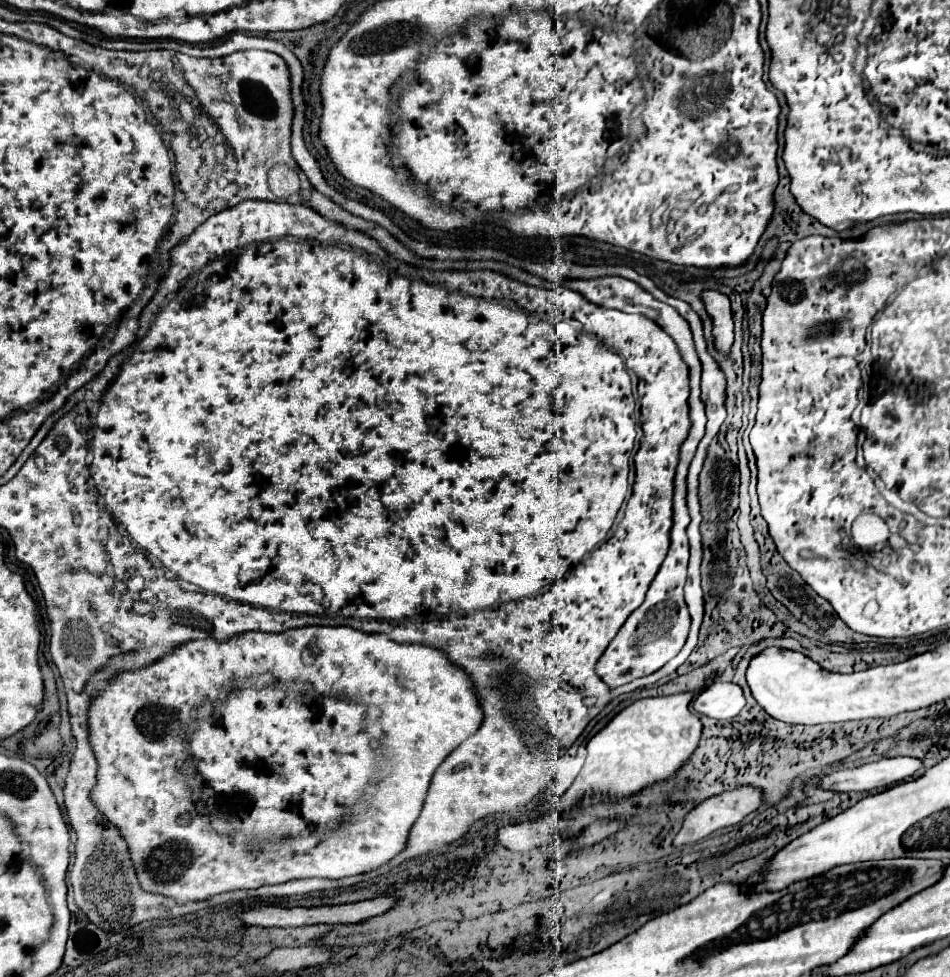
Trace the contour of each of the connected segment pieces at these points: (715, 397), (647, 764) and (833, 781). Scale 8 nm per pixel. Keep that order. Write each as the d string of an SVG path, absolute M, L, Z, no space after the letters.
M697 350L701 364L703 364L703 378L701 378L701 398L707 406L707 430L703 440L699 442L697 454L691 462L689 474L699 474L707 456L707 448L711 440L717 436L721 424L727 418L725 410L725 400L727 400L727 380L723 370L719 368L719 362L707 352L707 350Z
M691 692L639 698L617 712L593 738L589 738L585 764L565 796L557 802L557 812L575 808L581 798L593 792L603 792L613 800L669 778L691 758L701 738L701 722L689 706L693 698L695 694Z
M893 756L879 758L849 770L829 772L821 788L837 790L837 792L863 792L873 788L887 788L889 784L897 784L915 776L923 766L923 760L913 756Z

